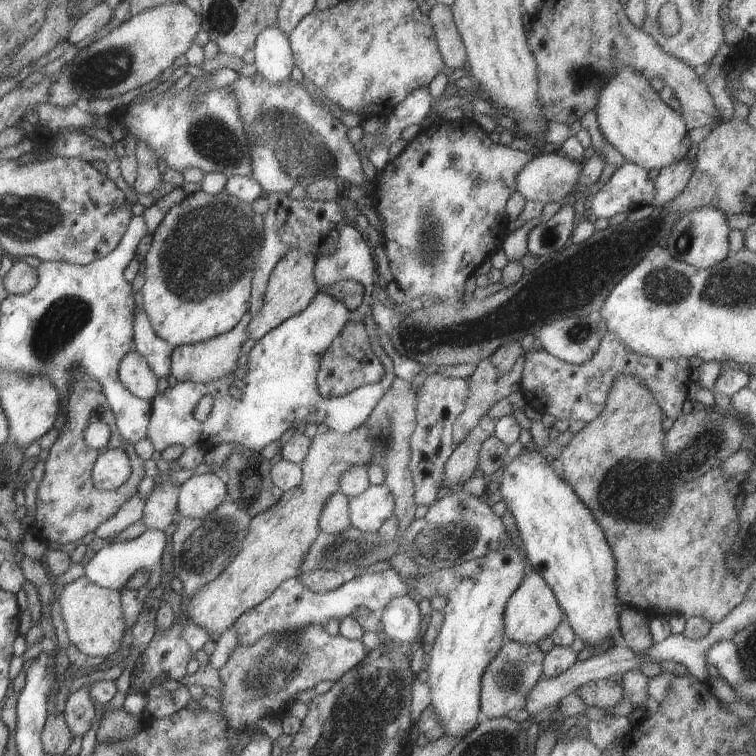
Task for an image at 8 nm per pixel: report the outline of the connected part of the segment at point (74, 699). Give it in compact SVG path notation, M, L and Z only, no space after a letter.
M81 683L81 687L69 694L62 712L67 729L71 737L85 735L93 724L95 710L88 694L88 688Z

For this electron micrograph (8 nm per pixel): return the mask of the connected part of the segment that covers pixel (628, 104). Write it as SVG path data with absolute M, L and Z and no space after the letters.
M627 66L615 70L598 93L595 115L603 137L618 155L647 173L681 161L692 144L682 116L666 106L651 84Z

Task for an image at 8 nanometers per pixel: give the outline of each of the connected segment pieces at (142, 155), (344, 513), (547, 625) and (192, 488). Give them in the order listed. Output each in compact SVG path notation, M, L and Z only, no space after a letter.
M136 142L136 178L132 188L137 194L147 194L160 188L162 178L157 171L157 160L144 143Z
M338 491L332 493L325 502L318 519L318 530L337 535L350 526L348 520L347 500Z
M525 561L521 583L505 602L502 613L502 634L505 640L536 644L550 635L563 620L562 611L550 587L532 570L529 562Z
M214 474L193 475L178 487L176 512L182 518L204 518L227 500L227 494L225 482Z

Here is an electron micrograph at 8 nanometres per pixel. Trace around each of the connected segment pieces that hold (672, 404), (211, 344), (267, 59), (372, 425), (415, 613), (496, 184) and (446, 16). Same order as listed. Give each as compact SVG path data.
M610 333L601 338L598 350L581 365L558 360L542 349L531 349L523 356L520 388L529 399L526 406L541 415L552 415L556 421L592 422L603 409L613 378L620 373L638 377L651 392L663 416L675 421L681 414L684 400L688 398L686 394L691 384L691 368L687 359L655 359L631 353Z
M247 310L231 330L210 340L173 347L169 356L170 375L178 382L192 381L193 383L207 383L222 377L234 377L230 375L230 372L237 367L237 359L241 356L239 347L245 340L248 340L246 327L250 316L250 311Z
M275 25L265 27L256 35L253 54L257 73L269 85L277 85L290 78L294 68L290 45L287 35L283 35Z
M395 378L363 423L372 443L370 460L366 466L376 465L384 469L384 478L381 485L384 485L392 495L392 514L395 514L397 518L399 531L403 531L415 519L416 505L411 472L408 470L410 449L407 444L416 426L415 396L415 390L409 383Z
M395 596L378 613L386 637L403 646L415 640L419 632L421 615L417 602L409 596Z
M467 115L462 118L447 121L441 116L437 116L427 127L421 127L421 130L405 146L404 150L399 153L395 160L388 162L377 174L373 181L375 188L375 194L377 194L377 206L375 206L375 213L372 213L372 217L383 221L383 228L380 228L382 234L383 243L382 246L385 250L385 255L389 261L390 272L392 274L392 281L397 284L397 287L403 292L406 300L412 299L425 299L430 301L430 297L439 299L439 302L457 302L461 301L464 296L464 284L465 280L474 273L474 271L486 260L489 260L491 256L500 248L502 241L507 236L507 218L505 214L506 200L514 192L514 179L517 172L527 163L532 160L535 152L520 152L519 150L513 150L500 143L493 143L489 140L485 131L483 131L479 125L477 125Z
M436 3L431 7L428 18L443 65L453 71L465 67L466 53L452 18L451 7Z

